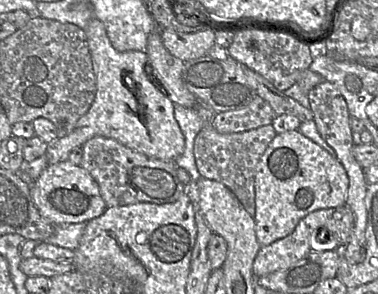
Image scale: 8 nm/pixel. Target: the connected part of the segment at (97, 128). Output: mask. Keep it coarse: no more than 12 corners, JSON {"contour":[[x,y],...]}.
{"contour":[[104,24],[85,35],[90,109],[48,144],[48,165],[94,137],[175,161],[184,135],[147,54],[116,51]]}

